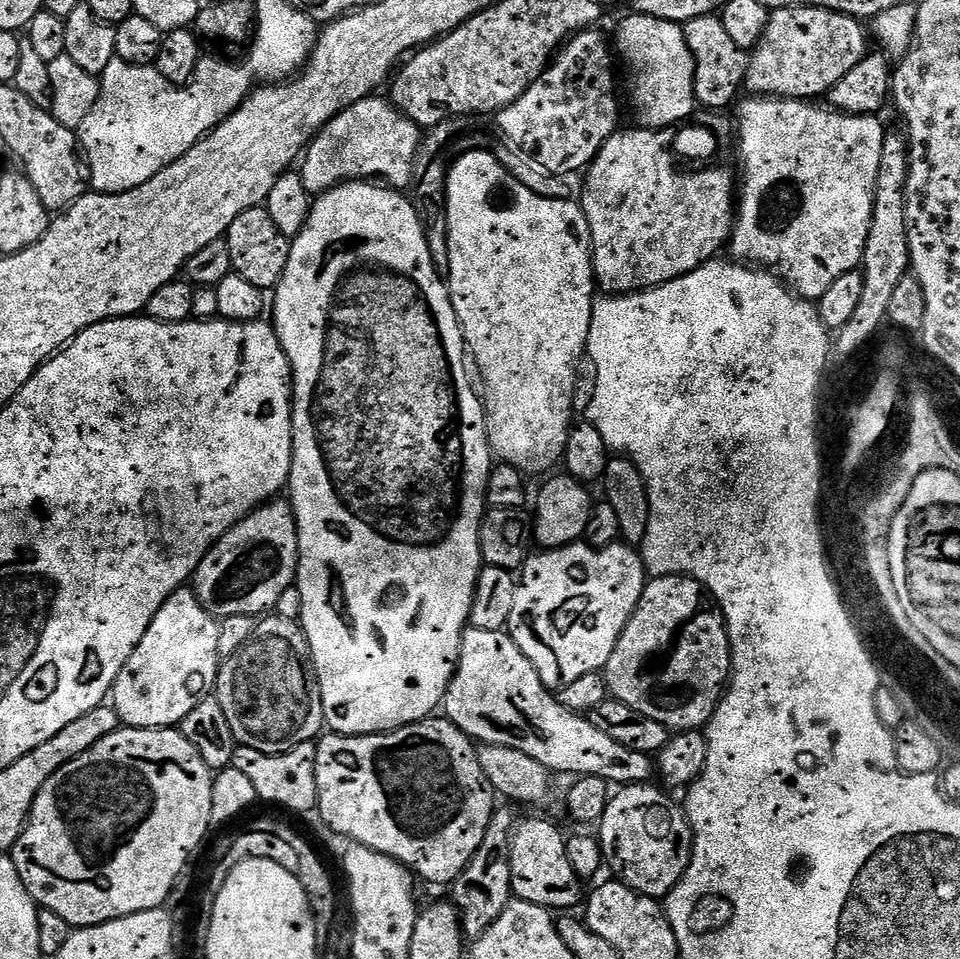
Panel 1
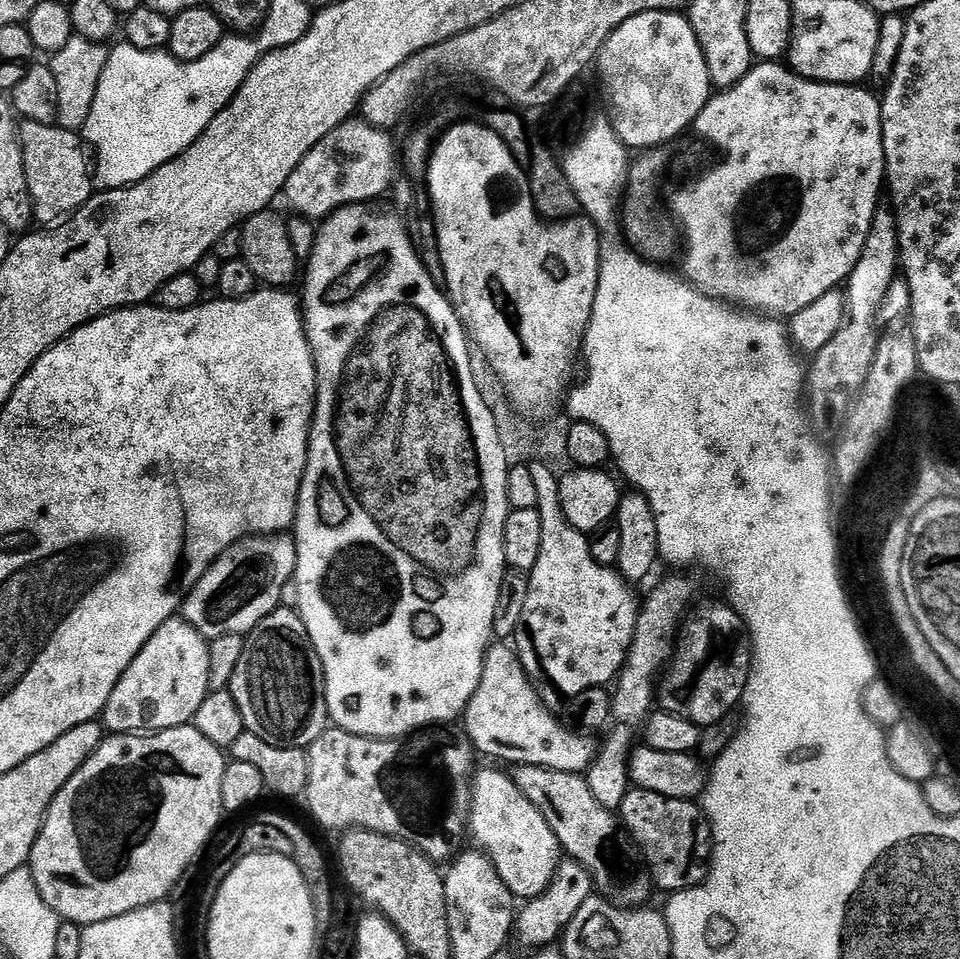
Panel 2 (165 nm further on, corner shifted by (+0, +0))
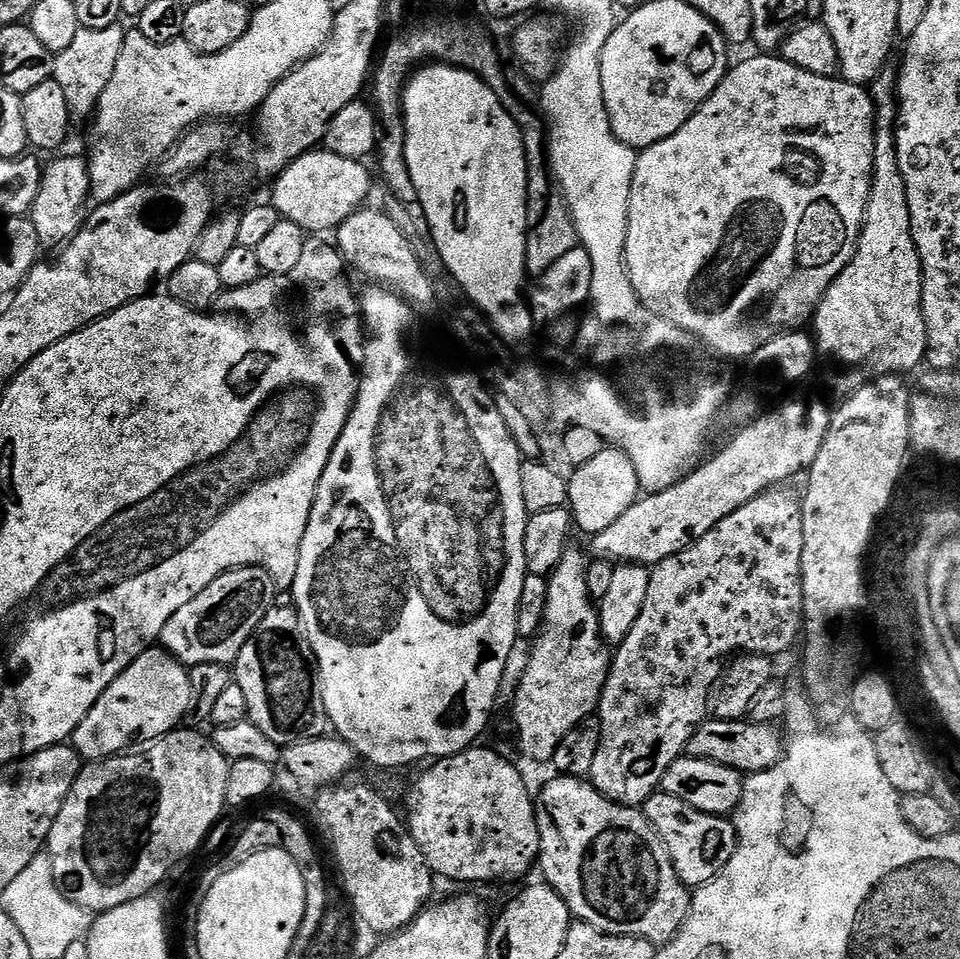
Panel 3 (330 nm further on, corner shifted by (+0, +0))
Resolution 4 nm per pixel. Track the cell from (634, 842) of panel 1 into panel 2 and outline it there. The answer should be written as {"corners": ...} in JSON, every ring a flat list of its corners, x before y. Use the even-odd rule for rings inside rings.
{"corners":[[633,787,624,795,619,819,652,873,652,883,664,894,685,892,704,883,712,858,712,826,699,803,666,798,650,790]]}

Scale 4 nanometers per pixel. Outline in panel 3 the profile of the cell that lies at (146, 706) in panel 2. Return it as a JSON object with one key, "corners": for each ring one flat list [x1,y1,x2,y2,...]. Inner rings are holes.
{"corners":[[149,650,128,667,107,690,100,695,98,702,82,718,75,732,70,737,70,743,76,753,85,761,108,760,112,756,127,753,133,747,135,740,155,742,169,732,175,732,181,727,186,706,190,706,190,678,189,669,181,664,176,657,163,650]]}

